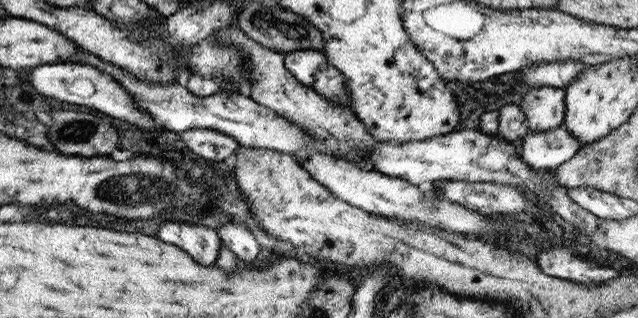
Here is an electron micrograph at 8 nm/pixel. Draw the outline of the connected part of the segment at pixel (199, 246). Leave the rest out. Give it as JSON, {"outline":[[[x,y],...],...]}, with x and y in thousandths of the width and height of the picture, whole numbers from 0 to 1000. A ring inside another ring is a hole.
{"outline":[[[255,689],[252,714],[248,701],[248,726],[246,745],[252,758],[284,777],[315,833],[331,833],[343,796],[346,758],[339,723],[328,711]]]}

